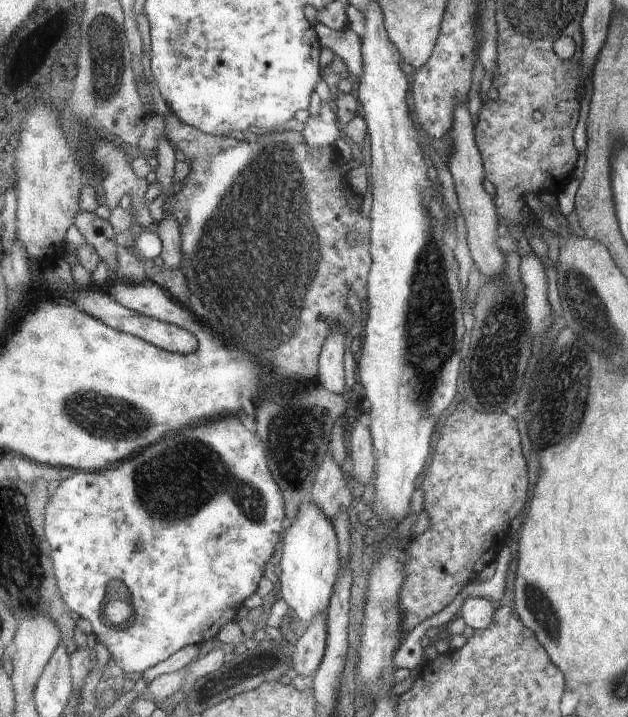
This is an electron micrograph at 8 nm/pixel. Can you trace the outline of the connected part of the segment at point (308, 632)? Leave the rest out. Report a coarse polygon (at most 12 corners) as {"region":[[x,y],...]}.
{"region":[[327,617],[306,627],[293,646],[293,673],[314,677],[327,648]]}

